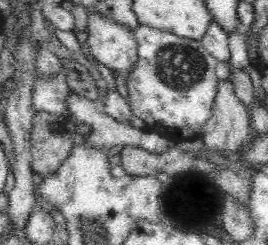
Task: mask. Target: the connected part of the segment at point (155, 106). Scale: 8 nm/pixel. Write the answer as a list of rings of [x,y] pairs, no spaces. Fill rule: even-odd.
[[[138,26],[136,38],[136,64],[126,76],[132,114],[138,116],[148,130],[170,136],[170,140],[176,144],[200,138],[212,116],[212,106],[218,92],[218,60],[206,50],[202,40],[182,38],[166,30]]]

